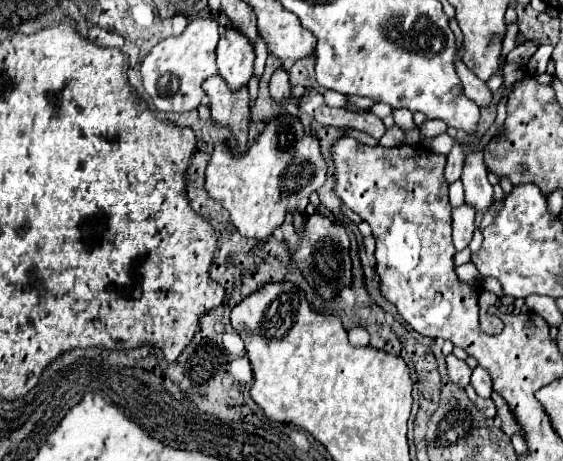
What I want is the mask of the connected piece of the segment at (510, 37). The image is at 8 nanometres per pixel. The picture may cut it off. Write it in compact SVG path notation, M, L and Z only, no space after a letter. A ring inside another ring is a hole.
M516 22L507 25L506 38L504 38L502 46L502 65L506 62L505 60L508 53L516 47L515 39L518 33L519 29ZM512 30L514 30L514 34L512 34Z

